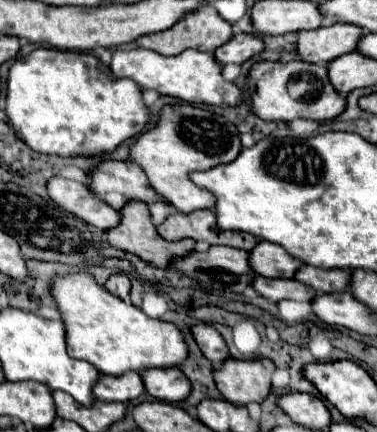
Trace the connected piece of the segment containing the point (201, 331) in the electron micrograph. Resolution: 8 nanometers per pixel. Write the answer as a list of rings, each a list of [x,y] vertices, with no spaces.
[[[206,323],[196,325],[196,329],[192,329],[192,331],[194,331],[196,343],[200,345],[206,359],[212,361],[214,369],[220,369],[224,365],[224,361],[230,359],[230,351],[228,351],[222,335],[212,325],[206,325]]]

